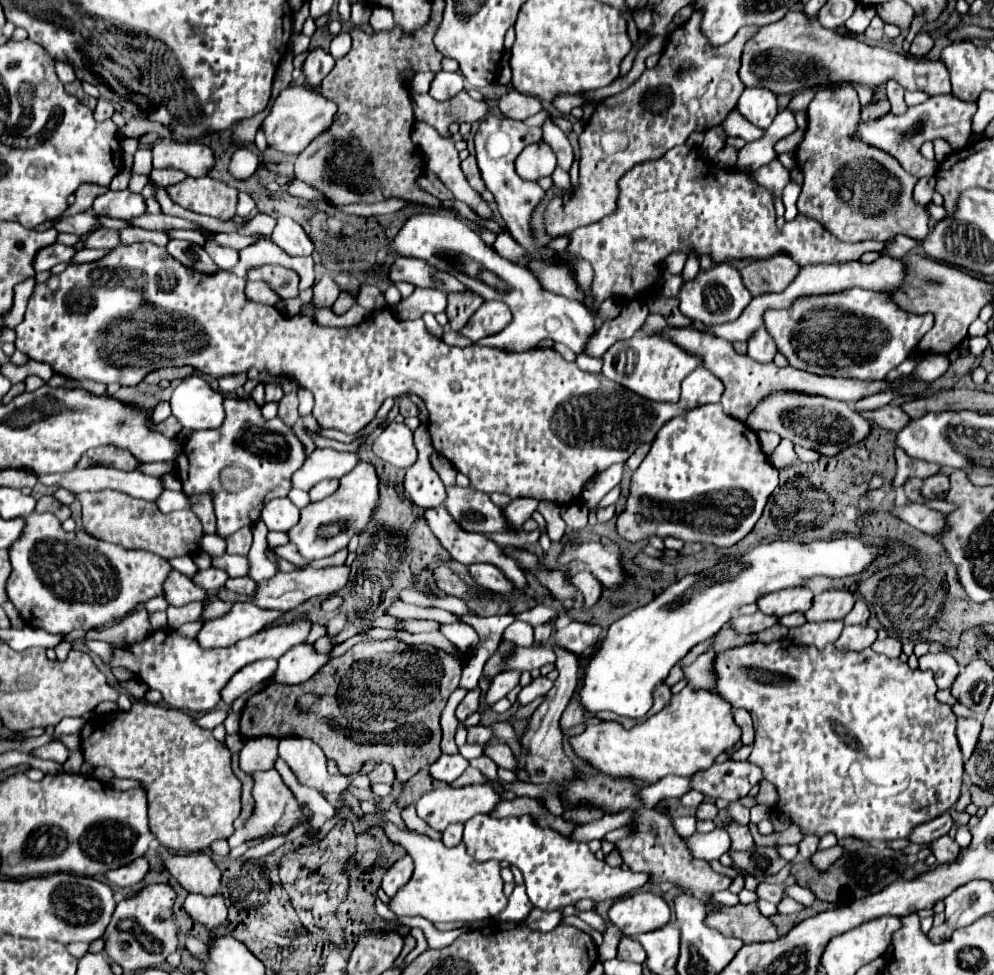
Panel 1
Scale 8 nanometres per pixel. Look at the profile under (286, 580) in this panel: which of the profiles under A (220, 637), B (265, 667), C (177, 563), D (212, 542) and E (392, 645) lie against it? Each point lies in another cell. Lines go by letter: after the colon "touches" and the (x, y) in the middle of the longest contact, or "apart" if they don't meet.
A: touches (263, 608)
B: apart
C: apart
D: apart
E: apart

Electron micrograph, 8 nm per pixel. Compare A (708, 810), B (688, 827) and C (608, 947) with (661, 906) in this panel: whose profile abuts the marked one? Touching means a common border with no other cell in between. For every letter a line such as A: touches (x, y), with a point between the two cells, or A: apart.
A: apart
B: apart
C: touches (616, 927)

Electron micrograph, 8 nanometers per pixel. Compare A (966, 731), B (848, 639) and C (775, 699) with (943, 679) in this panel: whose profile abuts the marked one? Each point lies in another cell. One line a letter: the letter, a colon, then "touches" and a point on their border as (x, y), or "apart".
A: apart
B: apart
C: touches (932, 675)

